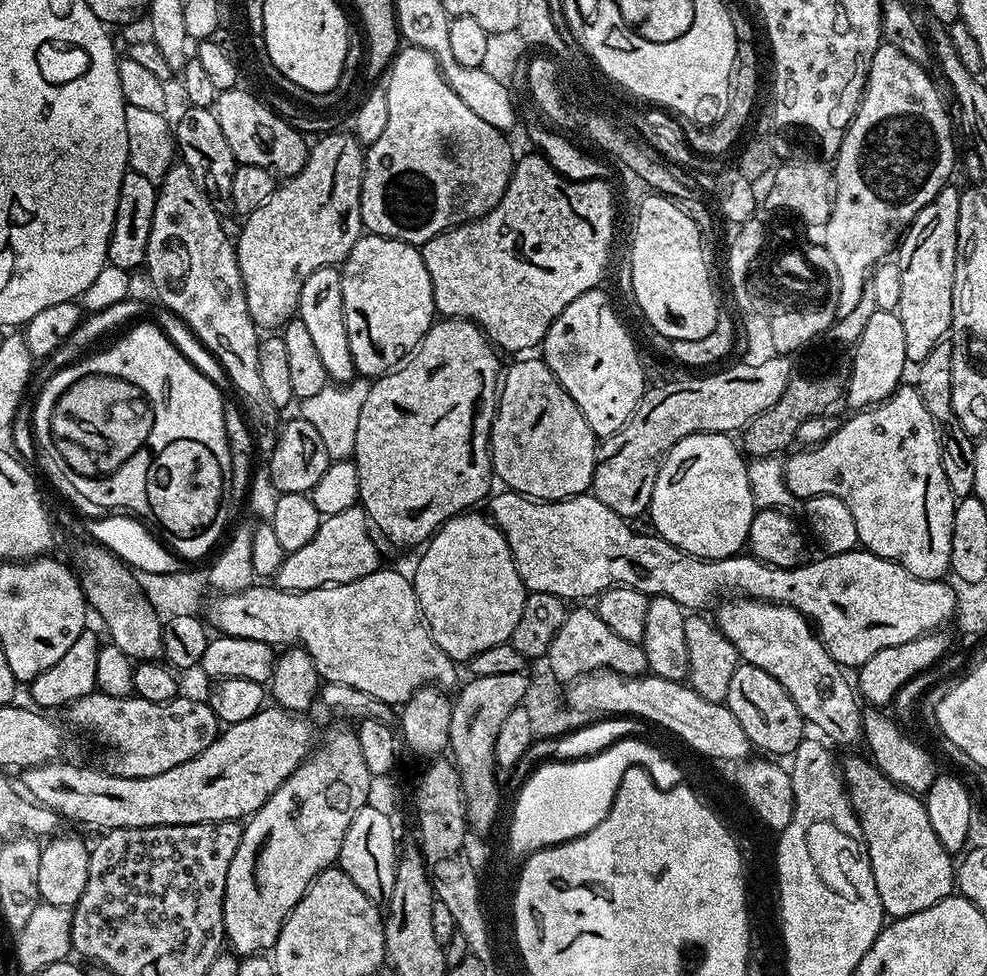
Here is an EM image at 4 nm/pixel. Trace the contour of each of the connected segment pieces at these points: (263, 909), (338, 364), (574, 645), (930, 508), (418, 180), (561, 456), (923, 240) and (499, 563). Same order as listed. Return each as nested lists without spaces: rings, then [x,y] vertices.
[[[340,724],[337,728],[326,729],[324,741],[321,744],[319,741],[313,747],[306,759],[298,766],[298,770],[294,770],[294,774],[290,774],[290,778],[286,778],[286,782],[282,782],[282,786],[278,786],[278,790],[274,790],[274,794],[270,794],[268,801],[255,814],[247,817],[246,823],[240,830],[238,850],[234,850],[234,859],[230,861],[230,871],[226,873],[226,894],[224,895],[224,939],[227,947],[237,956],[241,958],[254,956],[267,953],[272,949],[290,910],[294,910],[294,906],[298,906],[298,902],[302,898],[302,894],[306,894],[310,882],[314,882],[314,878],[318,874],[322,874],[322,870],[333,867],[339,861],[342,838],[346,838],[346,830],[350,830],[350,822],[354,822],[354,814],[358,814],[358,810],[362,810],[367,805],[371,778],[370,770],[366,770],[366,762],[362,758],[362,749],[358,746],[355,727],[347,728],[346,725]]]
[[[339,267],[319,268],[314,270],[314,274],[310,274],[310,278],[306,278],[300,295],[298,318],[311,335],[322,366],[326,368],[329,381],[342,385],[352,380],[357,375],[357,370],[350,354],[350,338],[346,338]]]
[[[576,606],[576,608],[565,615],[562,626],[558,630],[558,634],[554,634],[554,638],[550,642],[546,653],[546,661],[548,660],[548,668],[557,676],[561,682],[573,680],[574,677],[582,672],[593,672],[595,668],[612,668],[618,674],[623,676],[642,676],[648,672],[648,663],[646,662],[646,654],[640,644],[634,642],[626,642],[626,638],[618,638],[618,634],[614,634],[614,630],[610,630],[610,626],[606,626],[606,622],[602,622],[602,618],[596,616],[595,611],[588,606]]]
[[[901,383],[892,395],[887,396],[880,404],[874,404],[871,408],[856,410],[851,413],[852,417],[841,423],[838,431],[823,440],[821,444],[805,447],[804,452],[796,452],[792,457],[787,457],[784,466],[784,481],[791,492],[796,495],[797,501],[805,502],[816,495],[834,495],[846,504],[850,515],[854,518],[854,526],[857,527],[857,538],[867,551],[892,560],[900,564],[910,574],[914,574],[923,580],[944,580],[949,575],[950,569],[950,538],[952,537],[952,523],[954,522],[954,510],[956,509],[957,497],[952,495],[950,482],[946,482],[946,470],[942,470],[942,458],[940,457],[940,438],[938,425],[934,418],[930,418],[930,410],[926,410],[926,402],[922,402],[920,392],[911,383]]]
[[[415,46],[401,47],[396,53],[396,59],[390,65],[390,71],[387,73],[386,81],[386,130],[382,130],[382,138],[378,142],[367,145],[366,155],[364,158],[364,177],[362,177],[362,190],[360,191],[360,213],[365,229],[373,236],[385,236],[401,240],[407,244],[423,246],[430,242],[438,234],[442,234],[448,228],[453,228],[456,224],[464,224],[467,220],[477,220],[480,216],[485,216],[492,207],[502,198],[506,186],[512,177],[512,165],[514,155],[512,148],[508,145],[509,137],[503,132],[499,132],[490,122],[482,122],[458,94],[446,82],[446,78],[440,73],[439,66],[436,65],[436,59],[426,50]]]
[[[520,358],[517,364],[507,365],[506,371],[502,376],[502,383],[498,389],[498,399],[496,401],[496,417],[492,423],[492,433],[490,434],[490,442],[488,448],[492,451],[492,470],[497,481],[500,480],[505,489],[517,492],[523,496],[529,496],[531,500],[565,500],[571,496],[585,495],[591,489],[592,479],[594,478],[594,470],[598,459],[598,438],[594,434],[594,430],[590,430],[590,422],[586,422],[586,418],[582,418],[582,410],[578,410],[578,406],[574,402],[574,398],[570,398],[570,394],[566,394],[566,390],[558,382],[558,378],[554,378],[554,374],[544,364],[543,359],[524,360],[528,358]]]
[[[945,186],[940,193],[929,202],[929,204],[919,212],[915,220],[908,225],[903,233],[902,239],[898,244],[898,263],[902,270],[902,298],[898,301],[896,312],[902,322],[902,334],[906,338],[906,358],[908,364],[918,366],[926,358],[926,354],[930,354],[930,350],[934,350],[934,346],[938,346],[940,340],[945,339],[952,331],[952,299],[954,298],[954,270],[956,269],[956,251],[958,250],[958,202],[960,201],[961,189],[959,187]]]
[[[461,512],[437,528],[423,545],[416,576],[411,577],[428,632],[436,645],[457,662],[467,662],[482,650],[490,650],[490,646],[509,643],[518,618],[522,618],[526,595],[499,526],[478,513]]]

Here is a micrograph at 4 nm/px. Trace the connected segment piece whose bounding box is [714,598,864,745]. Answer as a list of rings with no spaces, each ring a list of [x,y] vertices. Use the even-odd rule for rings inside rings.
[[[751,598],[725,599],[716,610],[715,622],[722,630],[722,634],[726,634],[726,638],[730,638],[741,661],[758,666],[758,670],[766,670],[766,674],[778,678],[778,682],[782,682],[786,694],[790,694],[790,698],[794,698],[794,706],[798,706],[798,710],[811,727],[813,724],[821,732],[817,732],[821,737],[827,738],[833,745],[856,743],[859,745],[861,743],[864,735],[864,717],[857,689],[854,687],[853,681],[851,684],[844,677],[845,669],[836,663],[834,657],[826,650],[824,643],[820,641],[820,637],[816,635],[812,621],[807,620],[798,610],[785,604],[770,604],[767,600]]]

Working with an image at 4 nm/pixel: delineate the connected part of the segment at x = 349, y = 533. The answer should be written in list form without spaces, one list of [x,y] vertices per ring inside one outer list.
[[[359,506],[325,516],[318,526],[318,534],[314,534],[306,546],[285,555],[274,577],[275,587],[287,592],[305,592],[323,588],[325,584],[345,584],[366,578],[366,574],[377,572],[382,567],[380,548],[375,539],[368,516]]]

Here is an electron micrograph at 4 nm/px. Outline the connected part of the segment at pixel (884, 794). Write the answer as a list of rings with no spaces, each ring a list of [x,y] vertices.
[[[864,754],[848,756],[842,760],[842,775],[848,789],[848,801],[852,803],[858,822],[862,826],[864,842],[868,845],[874,882],[878,886],[885,913],[892,918],[918,914],[918,910],[926,910],[942,902],[942,898],[953,895],[954,856],[942,846],[938,834],[934,834],[934,826],[930,826],[930,814],[926,814],[923,799],[917,793],[908,792],[890,778],[883,776],[880,769]]]

